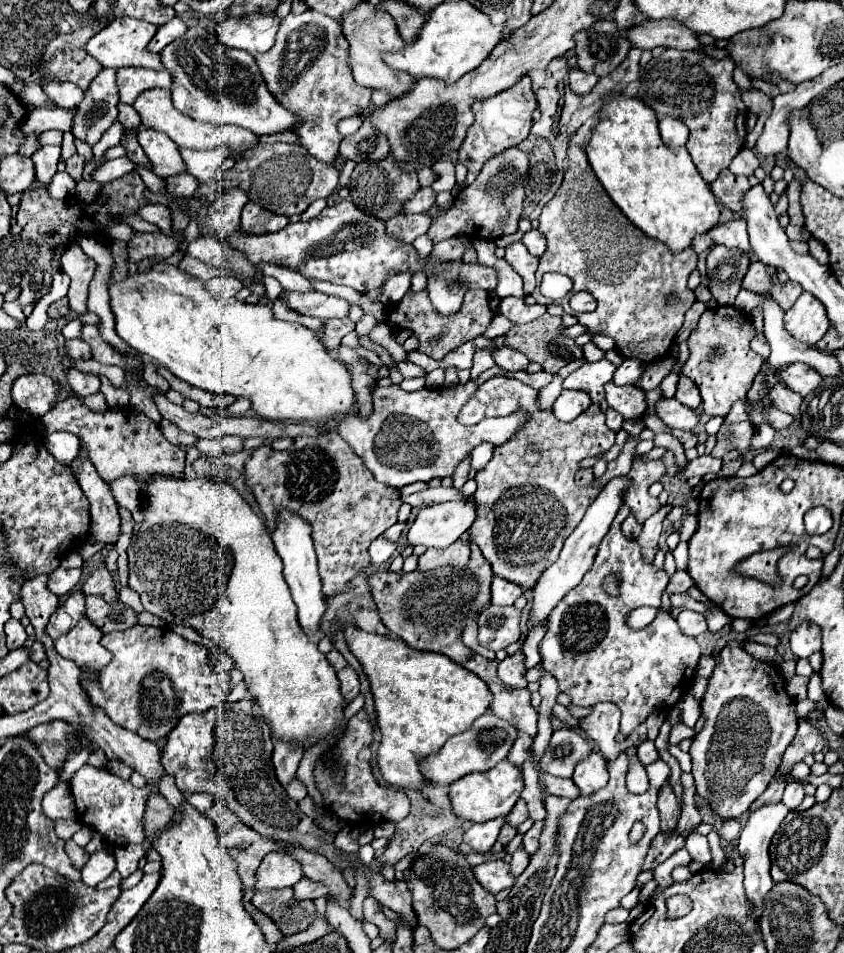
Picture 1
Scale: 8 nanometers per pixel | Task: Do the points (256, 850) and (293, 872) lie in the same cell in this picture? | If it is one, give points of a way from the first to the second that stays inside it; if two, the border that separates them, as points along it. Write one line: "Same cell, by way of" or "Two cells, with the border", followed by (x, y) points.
Two cells, with the border (256, 890), (256, 872), (265, 855), (273, 851), (284, 850)

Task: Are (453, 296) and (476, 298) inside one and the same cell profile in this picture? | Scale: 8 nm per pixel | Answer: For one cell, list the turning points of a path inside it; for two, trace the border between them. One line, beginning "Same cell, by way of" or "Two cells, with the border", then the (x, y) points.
Two cells, with the border (426, 289), (434, 310), (439, 315), (444, 316), (460, 311), (460, 306), (463, 306), (465, 293), (470, 288), (479, 288), (490, 292)

